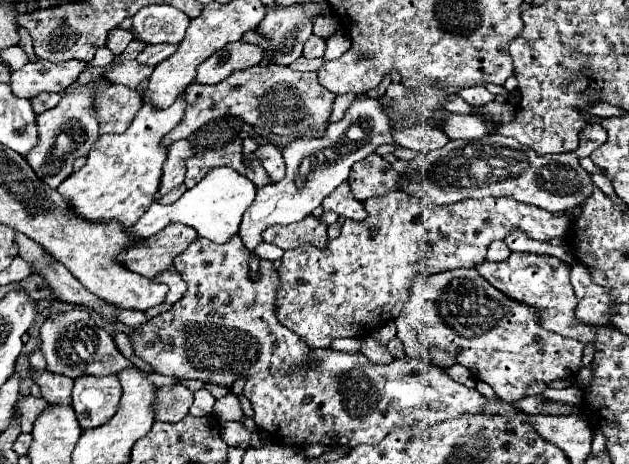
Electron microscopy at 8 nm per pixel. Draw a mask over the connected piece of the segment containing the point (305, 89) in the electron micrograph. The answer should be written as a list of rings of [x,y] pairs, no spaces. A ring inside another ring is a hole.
[[[273,63],[247,67],[247,71],[235,71],[229,79],[217,85],[199,85],[193,81],[183,95],[187,101],[185,119],[177,125],[177,129],[173,129],[167,135],[165,145],[171,145],[173,141],[179,139],[187,139],[207,121],[229,115],[253,127],[261,127],[267,133],[277,133],[289,139],[297,137],[321,139],[325,137],[325,131],[329,127],[329,117],[335,101],[335,95],[325,91],[317,83],[317,73],[299,73],[291,71],[289,67]]]

